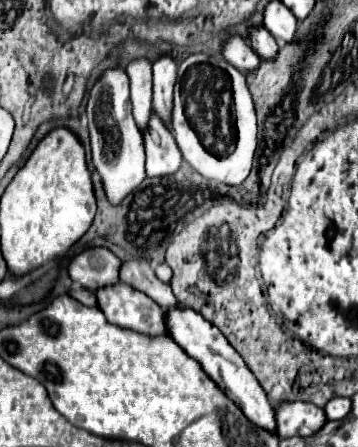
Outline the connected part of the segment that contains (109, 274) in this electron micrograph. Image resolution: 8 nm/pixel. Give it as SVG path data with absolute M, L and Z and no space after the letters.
M90 246L76 254L68 264L68 276L78 286L96 292L102 286L116 284L120 260L104 246Z

